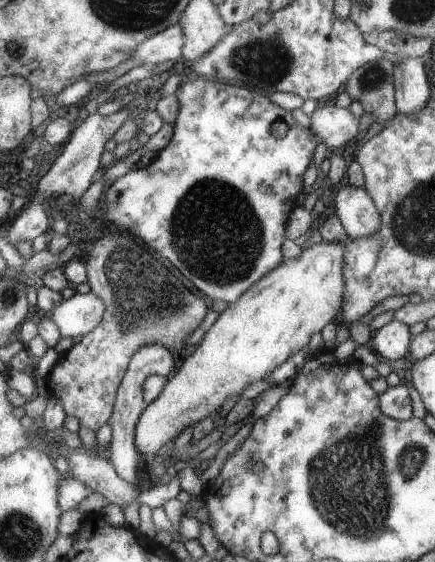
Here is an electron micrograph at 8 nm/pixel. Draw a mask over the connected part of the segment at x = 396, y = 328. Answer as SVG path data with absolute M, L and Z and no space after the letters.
M392 320L378 329L368 343L379 359L401 363L411 348L412 337L407 324Z

